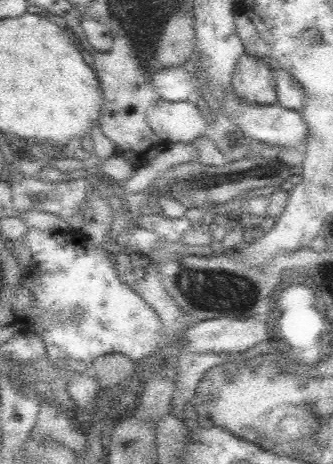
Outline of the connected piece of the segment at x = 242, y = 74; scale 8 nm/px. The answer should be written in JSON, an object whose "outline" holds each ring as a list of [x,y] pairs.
{"outline":[[[243,52],[235,64],[233,92],[253,104],[277,104],[277,84],[275,84],[275,64],[263,60],[261,56],[251,56]]]}

